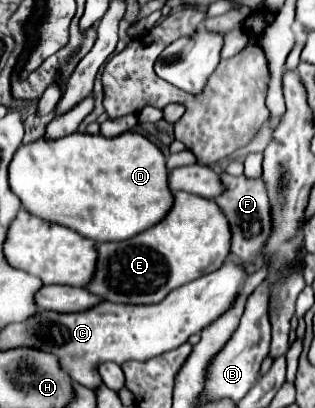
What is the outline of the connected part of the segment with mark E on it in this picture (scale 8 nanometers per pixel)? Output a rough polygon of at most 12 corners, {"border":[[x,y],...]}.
{"border":[[178,191],[152,231],[100,243],[88,291],[158,303],[232,251],[224,211]]}

